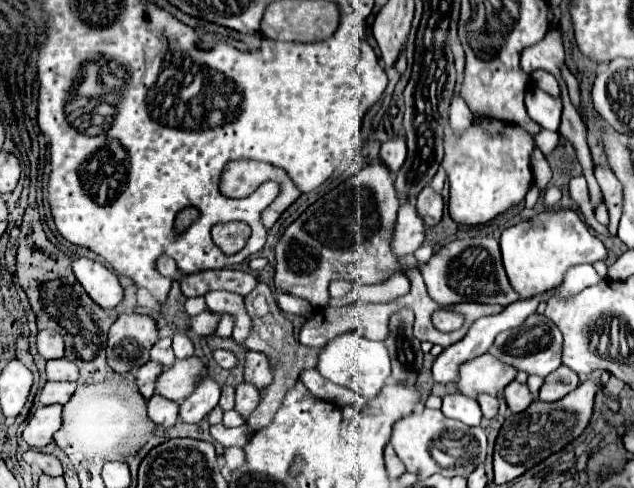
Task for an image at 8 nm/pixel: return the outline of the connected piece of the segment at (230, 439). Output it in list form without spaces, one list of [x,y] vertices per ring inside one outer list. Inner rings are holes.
[[[224,424],[212,426],[212,438],[216,442],[220,442],[222,446],[226,446],[226,448],[228,446],[240,446],[240,448],[244,448],[248,438],[250,438],[250,434],[252,434],[252,430],[246,424],[238,426],[238,428],[226,428]]]

